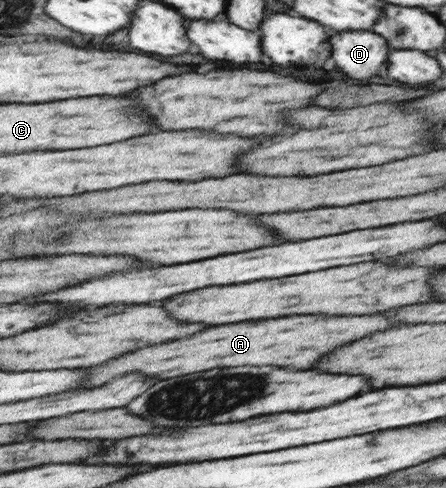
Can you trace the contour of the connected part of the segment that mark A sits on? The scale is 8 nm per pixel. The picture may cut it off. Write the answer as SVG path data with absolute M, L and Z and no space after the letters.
M289 316L289 318L273 318L265 322L241 322L229 326L213 326L203 330L201 334L193 334L189 338L145 346L145 350L125 354L115 358L113 362L101 364L93 370L93 376L85 380L79 388L95 388L105 386L121 376L143 372L153 378L175 378L193 372L213 370L213 368L231 368L231 366L281 366L293 370L307 370L315 366L321 358L329 356L341 344L359 340L377 330L391 328L393 322L383 316Z

